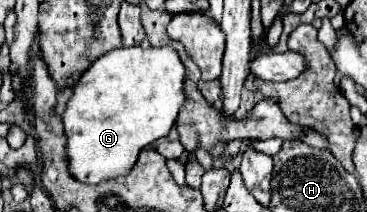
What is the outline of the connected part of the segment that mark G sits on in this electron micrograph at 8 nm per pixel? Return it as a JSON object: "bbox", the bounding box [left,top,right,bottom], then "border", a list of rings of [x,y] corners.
{"bbox":[63,47,185,183],"border":[[[119,47],[105,55],[101,55],[79,79],[75,85],[73,97],[67,103],[67,111],[63,115],[63,125],[67,133],[67,157],[69,171],[75,179],[83,183],[99,183],[105,179],[115,179],[119,175],[127,175],[131,165],[137,161],[141,149],[149,147],[153,141],[165,137],[179,109],[185,103],[185,65],[179,59],[179,53],[173,47]]]}

